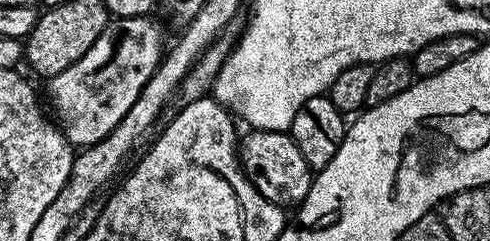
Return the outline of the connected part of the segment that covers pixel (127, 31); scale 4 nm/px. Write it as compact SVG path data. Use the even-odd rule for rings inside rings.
M152 17L144 18L119 18L110 21L109 26L87 48L87 52L71 68L59 72L48 83L49 94L53 97L53 106L57 109L55 115L60 129L65 138L77 148L84 148L94 145L97 141L103 140L127 116L131 104L139 96L139 92L147 84L147 80L155 72L155 68L160 64L163 57L163 45L161 46L161 26L157 22L152 22Z

